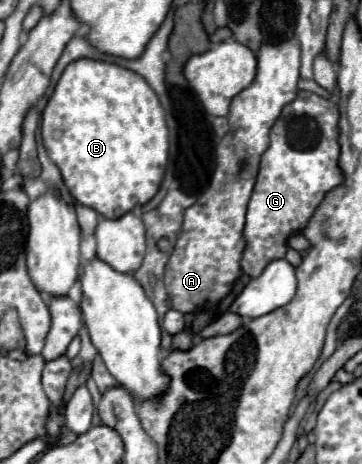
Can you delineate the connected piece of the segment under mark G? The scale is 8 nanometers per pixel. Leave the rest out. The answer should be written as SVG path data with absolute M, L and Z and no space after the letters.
M300 91L298 97L282 109L282 115L270 131L270 147L262 155L258 181L246 213L246 249L242 255L242 271L258 277L264 267L284 257L288 237L302 231L324 195L344 183L344 173L338 167L338 105L310 91Z

